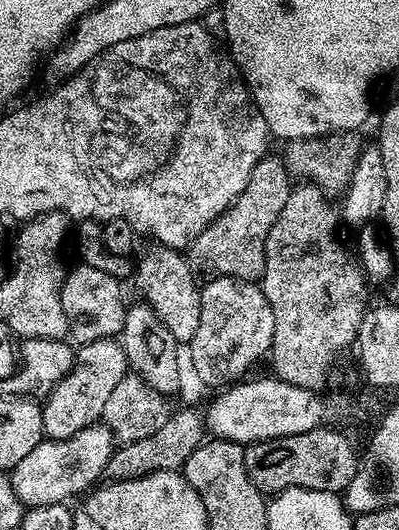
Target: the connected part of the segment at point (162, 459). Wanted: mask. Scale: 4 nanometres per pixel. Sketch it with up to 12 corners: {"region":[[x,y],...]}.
{"region":[[200,408],[176,410],[147,439],[118,444],[104,476],[180,470],[206,437]]}

